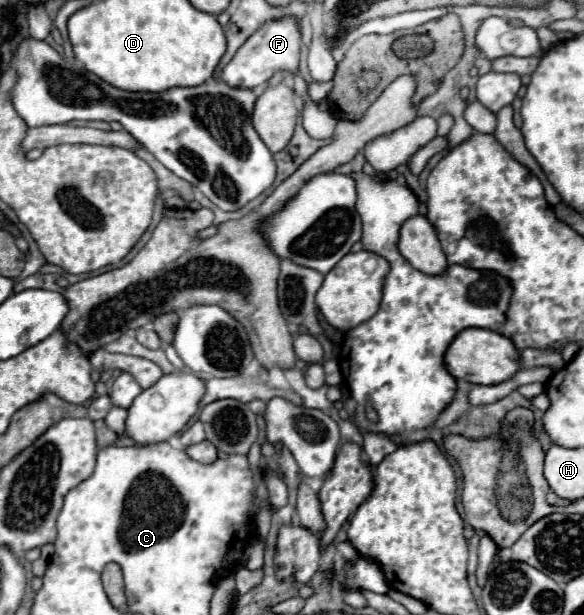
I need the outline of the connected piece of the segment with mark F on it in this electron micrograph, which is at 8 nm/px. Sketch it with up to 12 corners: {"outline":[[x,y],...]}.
{"outline":[[297,18],[267,20],[223,68],[229,86],[299,74]]}

